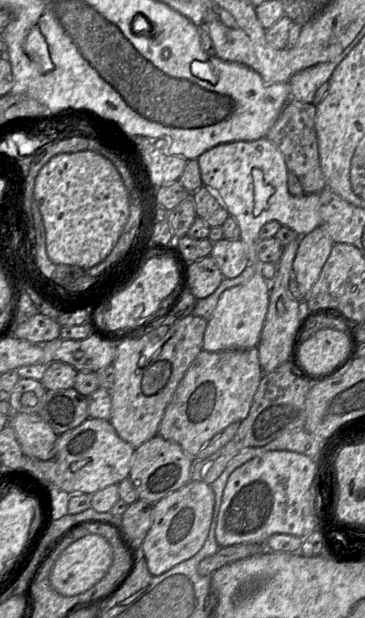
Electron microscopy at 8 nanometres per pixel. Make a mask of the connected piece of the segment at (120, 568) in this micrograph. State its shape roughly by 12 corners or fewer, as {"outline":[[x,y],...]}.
{"outline":[[101,526],[113,551],[113,561],[106,575],[90,590],[96,597],[123,579],[130,567],[117,531]]}

